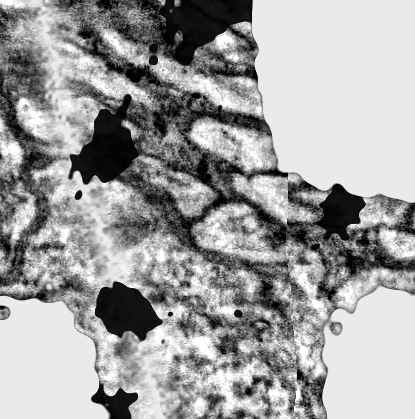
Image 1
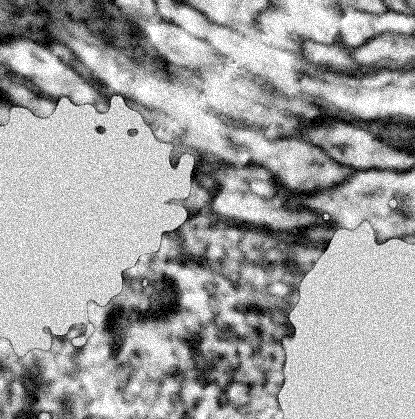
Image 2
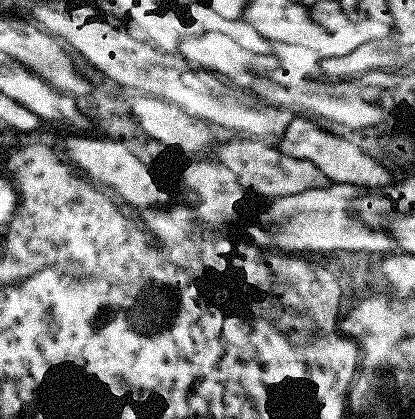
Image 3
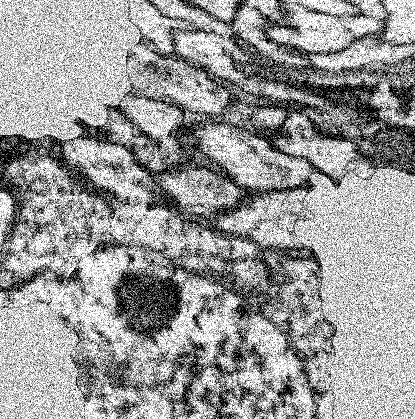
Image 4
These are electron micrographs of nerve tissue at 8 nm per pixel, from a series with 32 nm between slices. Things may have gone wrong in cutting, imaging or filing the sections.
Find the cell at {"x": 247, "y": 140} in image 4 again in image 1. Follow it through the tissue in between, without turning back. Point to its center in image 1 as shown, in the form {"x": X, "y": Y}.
{"x": 279, "y": 197}

